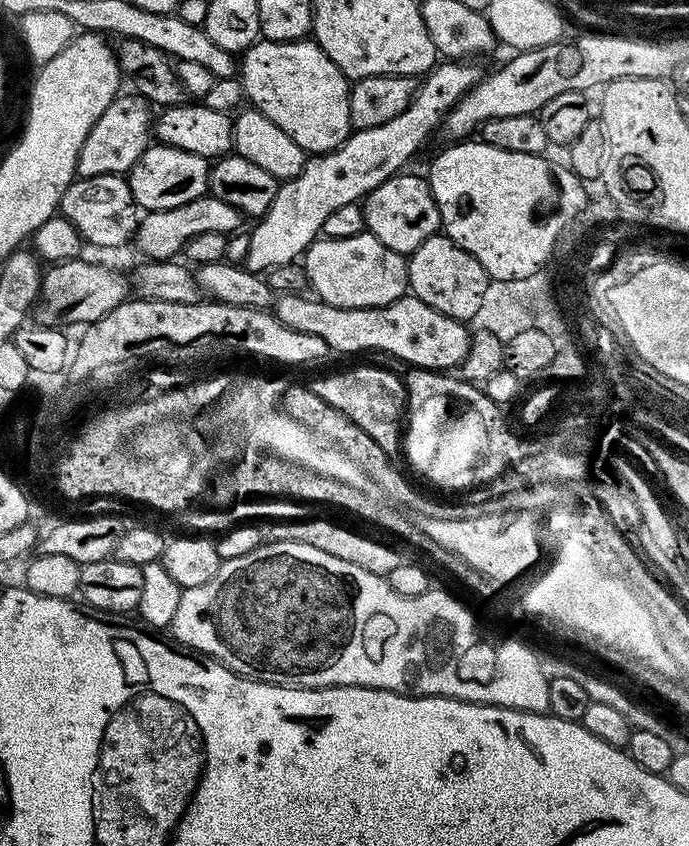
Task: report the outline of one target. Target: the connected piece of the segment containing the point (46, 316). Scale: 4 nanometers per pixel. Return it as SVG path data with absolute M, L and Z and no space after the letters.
M85 258L56 262L43 273L40 285L42 299L38 304L39 323L49 326L87 326L102 318L129 295L130 284L112 268L104 264L91 264Z

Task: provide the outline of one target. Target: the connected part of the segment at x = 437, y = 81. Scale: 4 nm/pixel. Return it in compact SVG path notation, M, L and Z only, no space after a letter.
M440 62L423 77L414 98L398 118L382 122L370 130L356 130L333 152L312 154L294 178L283 181L276 189L270 210L255 221L256 229L249 235L249 250L242 267L257 274L267 273L283 264L295 264L323 233L326 218L341 206L363 201L382 182L397 175L400 168L439 129L444 116L463 95L482 79L476 62Z

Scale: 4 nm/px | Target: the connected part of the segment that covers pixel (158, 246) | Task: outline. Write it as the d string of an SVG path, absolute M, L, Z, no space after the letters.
M205 194L199 196L198 198L194 198L194 202L186 202L186 206L174 206L174 210L162 210L161 212L144 212L143 215L139 217L138 223L136 225L134 244L137 244L137 246L145 252L146 255L144 256L147 257L149 261L171 261L173 258L179 257L184 245L187 244L188 241L193 240L193 238L195 238L195 236L197 236L198 234L222 234L223 236L227 237L229 234L239 233L242 228L242 226L240 226L240 223L245 223L245 220L246 217L244 213L240 212L234 206L230 206L229 204L227 204L227 202L225 202L222 197Z

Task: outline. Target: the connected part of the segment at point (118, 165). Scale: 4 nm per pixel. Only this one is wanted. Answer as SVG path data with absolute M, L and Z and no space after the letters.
M135 94L117 95L115 100L106 106L102 118L94 122L82 150L78 154L76 175L97 176L98 174L126 174L142 158L142 154L154 140L154 112L147 100Z

